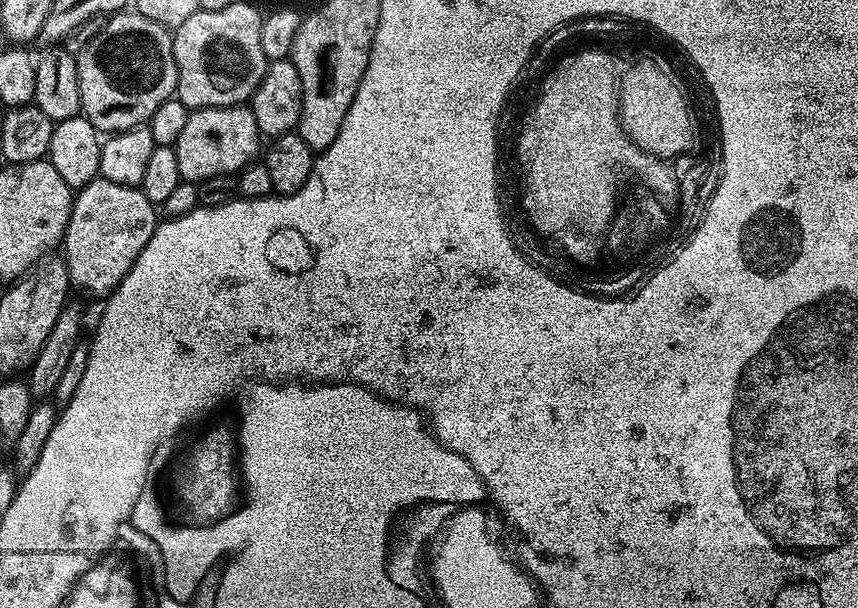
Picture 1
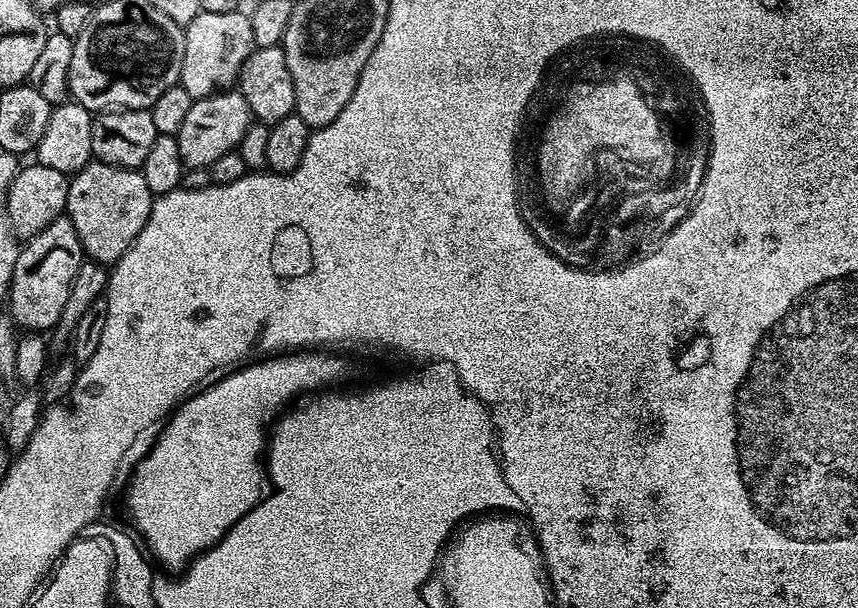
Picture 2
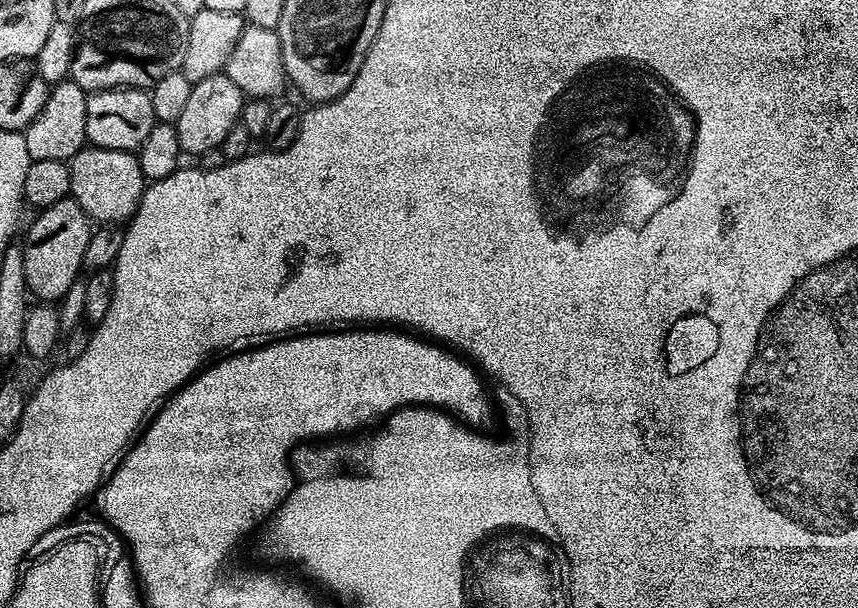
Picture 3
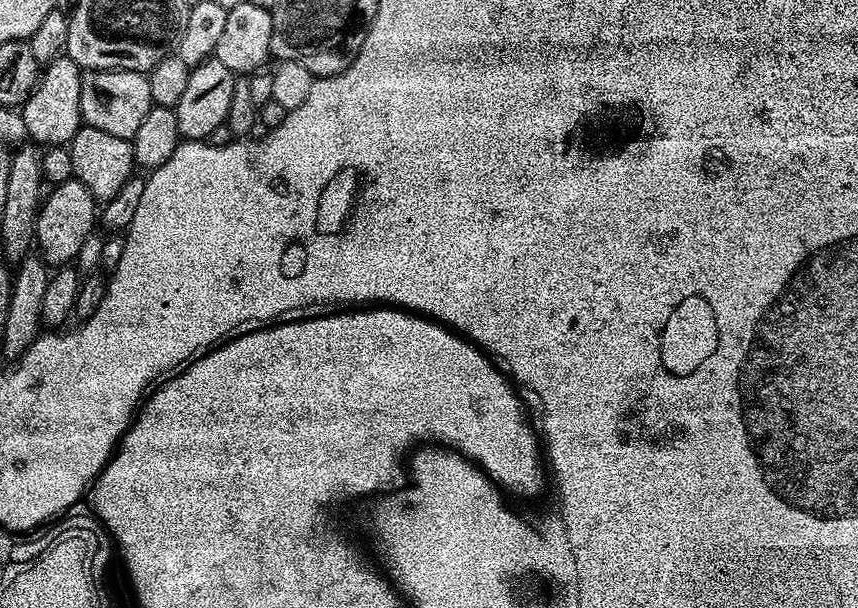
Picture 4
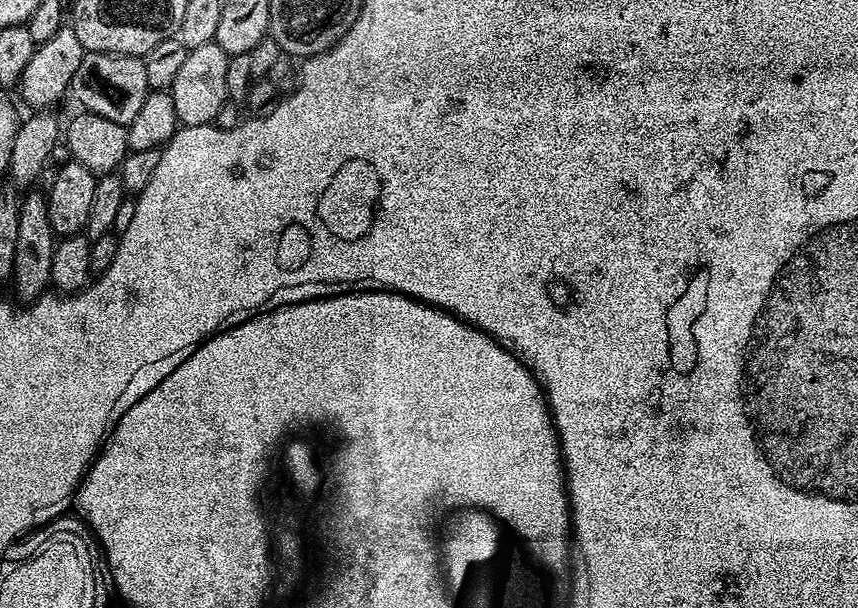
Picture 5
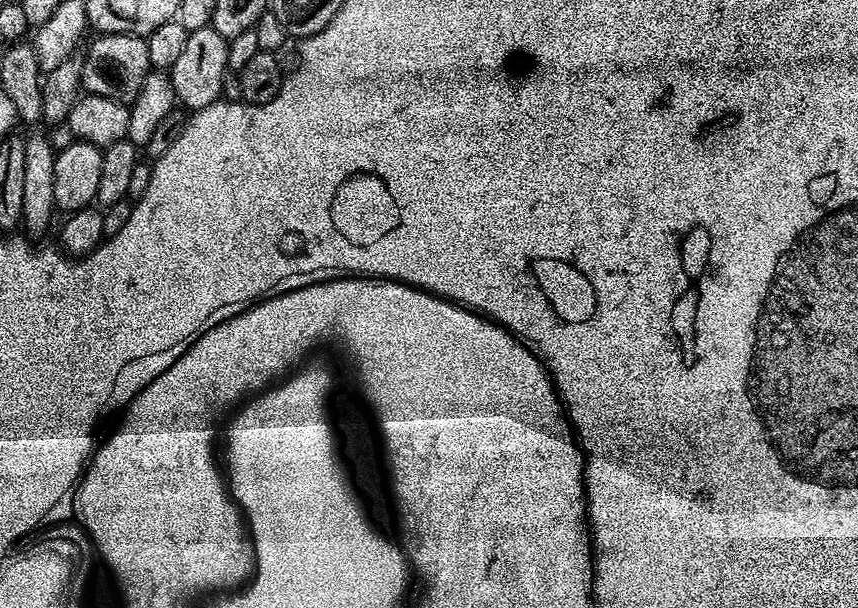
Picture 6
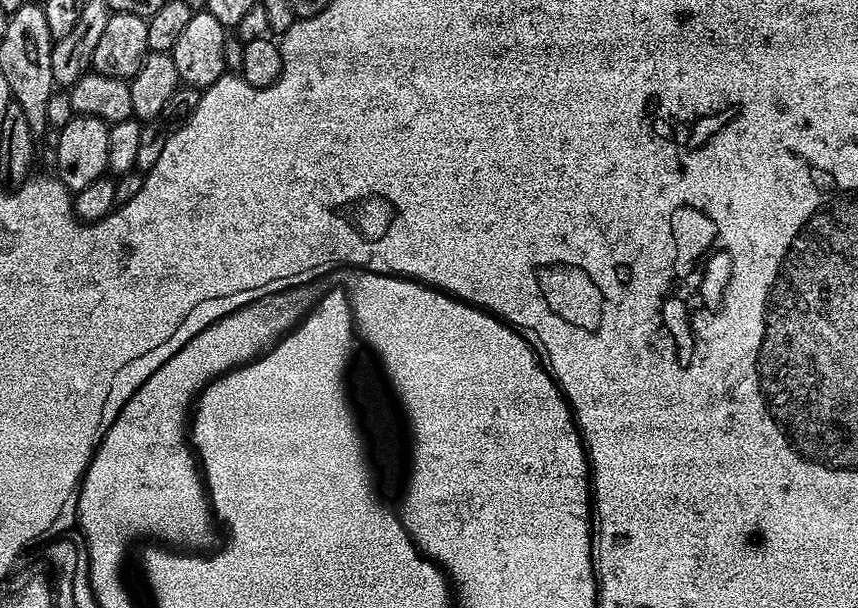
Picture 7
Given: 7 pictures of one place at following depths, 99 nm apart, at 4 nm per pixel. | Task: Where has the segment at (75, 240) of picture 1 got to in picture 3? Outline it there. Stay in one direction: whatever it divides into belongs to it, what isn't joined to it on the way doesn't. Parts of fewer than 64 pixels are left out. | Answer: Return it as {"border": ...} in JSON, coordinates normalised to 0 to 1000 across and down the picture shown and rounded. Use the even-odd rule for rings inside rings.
{"border":[[[100,240],[83,263],[79,278],[83,327],[91,332],[104,363],[117,372],[140,372],[154,360],[170,308],[163,258],[159,250]]]}

